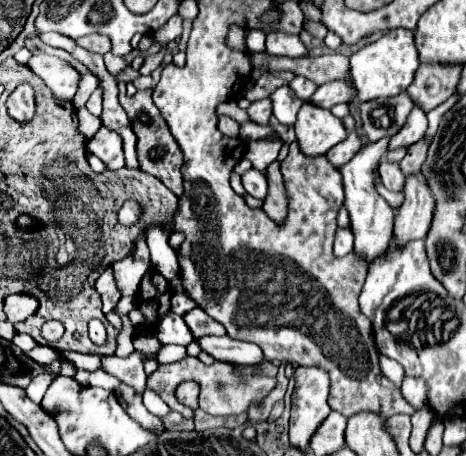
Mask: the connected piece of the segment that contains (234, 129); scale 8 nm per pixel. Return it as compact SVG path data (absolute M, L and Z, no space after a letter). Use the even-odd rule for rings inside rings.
M220 116L218 128L220 128L220 132L222 132L224 136L228 136L228 138L236 138L236 136L238 136L238 130L240 130L238 122L234 122L234 120L228 118L228 116Z

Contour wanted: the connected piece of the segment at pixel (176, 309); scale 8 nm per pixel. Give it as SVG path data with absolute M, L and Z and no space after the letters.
M174 292L172 294L172 312L174 314L180 314L180 316L184 316L188 310L192 310L196 304L186 296L186 294L178 294L178 292Z

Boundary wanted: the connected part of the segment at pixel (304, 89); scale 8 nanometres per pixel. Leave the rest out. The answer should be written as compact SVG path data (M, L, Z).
M296 76L296 78L290 82L290 88L296 92L298 98L308 100L308 98L316 92L318 84L312 84L312 80L308 80L308 78L304 78L304 76Z

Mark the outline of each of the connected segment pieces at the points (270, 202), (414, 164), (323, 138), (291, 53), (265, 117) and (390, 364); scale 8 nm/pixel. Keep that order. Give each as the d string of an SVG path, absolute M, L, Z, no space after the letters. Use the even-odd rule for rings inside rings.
M272 162L268 166L268 196L264 200L262 210L276 224L284 224L284 216L288 212L288 196L284 192L284 182L282 182L282 174L280 174L280 162Z
M420 140L412 148L408 148L406 156L398 164L402 174L404 174L404 178L412 176L412 172L420 172L420 166L422 166L424 156L426 156L426 148L428 148L428 140Z
M304 102L304 106L300 108L294 130L300 152L308 158L326 154L332 146L340 144L340 140L348 136L342 122L332 116L330 110L316 108L310 102Z
M270 32L266 38L266 52L270 56L286 56L286 58L302 58L308 56L308 48L296 34Z
M268 98L258 100L258 102L254 102L246 112L248 112L250 122L268 124L268 122L270 122L270 116L272 116L272 102L270 102Z
M380 356L380 370L382 370L382 374L384 374L388 380L392 380L396 386L402 384L404 372L402 372L402 366L396 364L394 360L390 360L390 358L386 358L386 356Z

